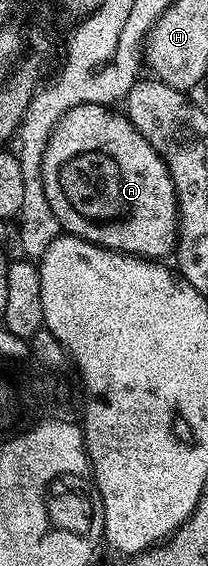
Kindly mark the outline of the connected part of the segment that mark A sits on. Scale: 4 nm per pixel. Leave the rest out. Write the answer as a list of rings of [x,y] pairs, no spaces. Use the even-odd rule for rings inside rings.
[[[80,105],[67,115],[59,119],[59,123],[53,128],[53,133],[44,142],[45,149],[41,153],[41,178],[43,179],[43,191],[47,191],[47,203],[51,203],[51,211],[55,211],[55,219],[59,219],[62,230],[70,237],[87,239],[91,243],[101,245],[105,249],[113,249],[116,253],[130,253],[133,257],[147,257],[150,259],[165,259],[172,254],[177,247],[177,196],[171,175],[163,163],[163,159],[139,135],[139,131],[129,121],[124,112],[108,105]]]

